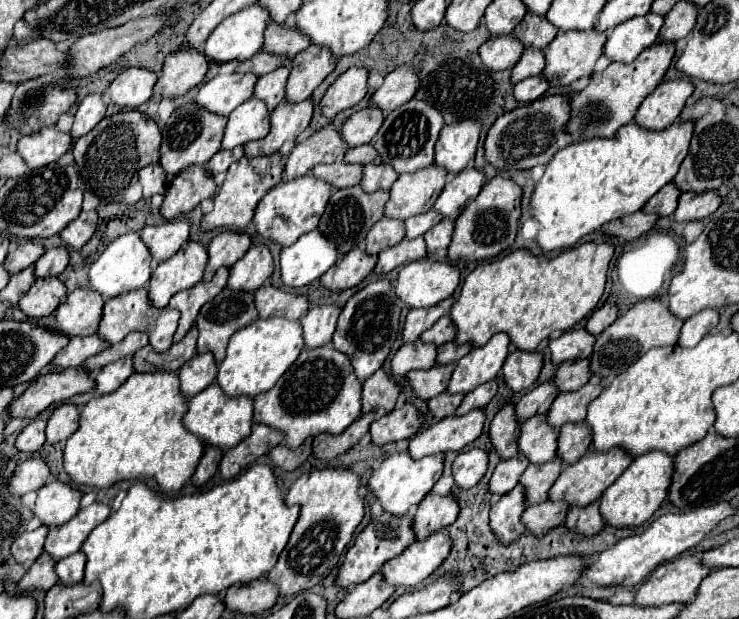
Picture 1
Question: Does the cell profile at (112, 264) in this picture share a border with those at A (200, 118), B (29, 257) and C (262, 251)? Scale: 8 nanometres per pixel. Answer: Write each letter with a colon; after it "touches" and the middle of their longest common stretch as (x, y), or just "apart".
A: apart
B: apart
C: apart

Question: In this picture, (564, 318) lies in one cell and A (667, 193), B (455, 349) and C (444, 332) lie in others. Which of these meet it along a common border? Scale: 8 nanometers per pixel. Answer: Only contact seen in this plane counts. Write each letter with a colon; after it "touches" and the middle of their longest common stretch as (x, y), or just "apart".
A: apart
B: touches (464, 343)
C: touches (455, 324)

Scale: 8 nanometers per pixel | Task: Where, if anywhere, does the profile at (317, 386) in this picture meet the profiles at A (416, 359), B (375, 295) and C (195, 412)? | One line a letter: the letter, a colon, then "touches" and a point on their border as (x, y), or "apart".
A: apart
B: touches (349, 361)
C: touches (253, 410)

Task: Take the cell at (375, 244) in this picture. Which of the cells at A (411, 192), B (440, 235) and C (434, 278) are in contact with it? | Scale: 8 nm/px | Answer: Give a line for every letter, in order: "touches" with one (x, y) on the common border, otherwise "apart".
A: touches (394, 217)
B: apart
C: apart

